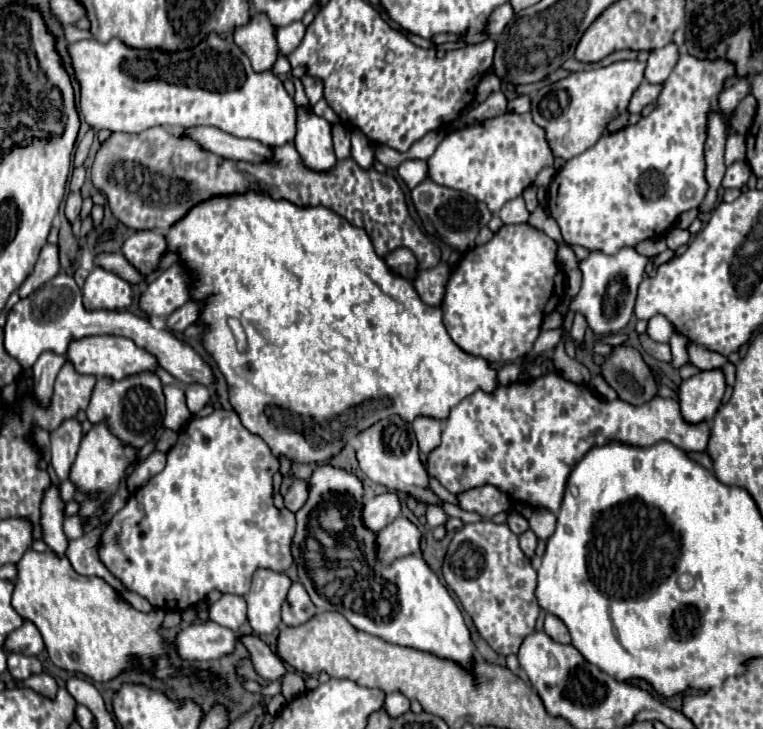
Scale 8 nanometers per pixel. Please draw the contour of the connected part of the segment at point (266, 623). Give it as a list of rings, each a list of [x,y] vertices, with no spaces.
[[[258,569],[252,577],[252,587],[244,595],[248,603],[248,623],[256,633],[272,633],[282,617],[280,607],[286,599],[292,581],[284,573],[270,569]]]

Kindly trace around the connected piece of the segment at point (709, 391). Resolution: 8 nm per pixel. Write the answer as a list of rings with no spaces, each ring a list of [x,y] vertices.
[[[718,369],[702,371],[686,381],[682,381],[678,397],[680,411],[688,423],[712,421],[726,389],[724,373]]]

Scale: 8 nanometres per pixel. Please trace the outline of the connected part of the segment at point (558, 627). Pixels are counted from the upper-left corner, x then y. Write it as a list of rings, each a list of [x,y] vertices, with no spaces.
[[[546,615],[544,631],[556,643],[570,643],[570,633],[568,633],[566,625],[558,617],[554,617],[554,615]]]

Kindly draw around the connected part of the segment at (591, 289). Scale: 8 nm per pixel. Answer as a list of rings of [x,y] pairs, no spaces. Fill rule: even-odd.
[[[624,247],[614,255],[606,255],[602,251],[592,251],[588,259],[580,261],[580,269],[584,273],[582,287],[576,297],[570,299],[570,311],[584,315],[588,327],[594,335],[610,335],[624,329],[634,313],[634,303],[638,295],[638,285],[642,283],[644,269],[650,259],[636,253],[632,247]]]

